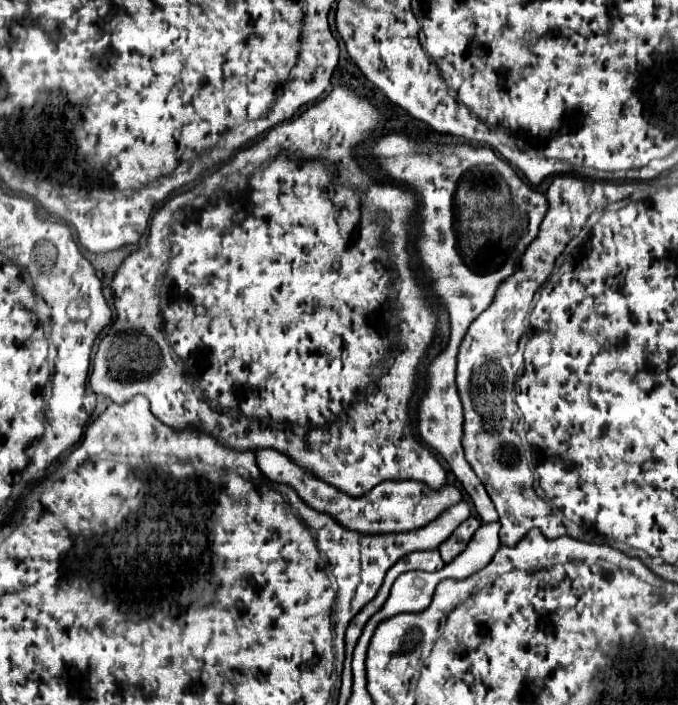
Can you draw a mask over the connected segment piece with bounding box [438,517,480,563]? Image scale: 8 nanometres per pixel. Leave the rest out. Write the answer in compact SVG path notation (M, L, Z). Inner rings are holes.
M468 517L442 545L440 545L440 555L442 555L442 559L444 559L444 563L450 563L456 555L460 555L464 549L466 549L466 545L470 543L470 539L472 539L472 535L474 535L474 531L480 527L480 521L476 519L476 517Z

